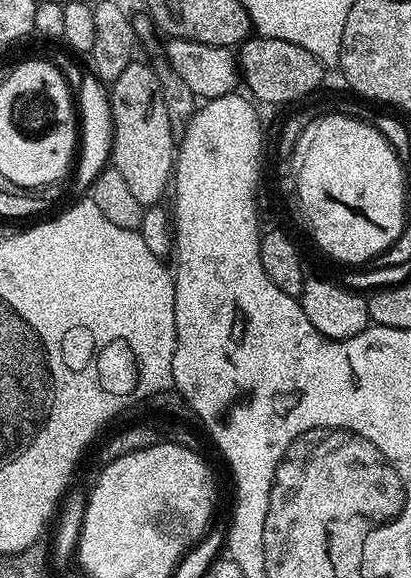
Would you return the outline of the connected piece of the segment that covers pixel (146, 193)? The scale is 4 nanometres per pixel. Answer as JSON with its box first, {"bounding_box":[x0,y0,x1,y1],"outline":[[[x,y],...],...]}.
{"bounding_box":[110,60,177,208],"outline":[[[133,60],[117,76],[115,82],[110,83],[110,101],[112,110],[112,144],[110,161],[113,169],[121,172],[125,184],[133,191],[133,196],[146,208],[164,201],[163,193],[168,193],[173,182],[173,171],[177,157],[177,139],[169,128],[169,112],[165,112],[165,100],[161,96],[159,78],[154,69],[139,60]]]}

